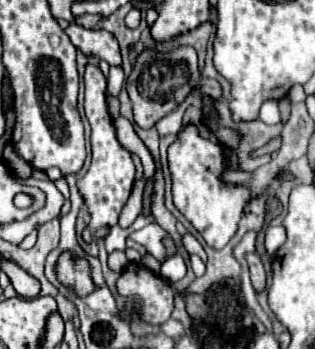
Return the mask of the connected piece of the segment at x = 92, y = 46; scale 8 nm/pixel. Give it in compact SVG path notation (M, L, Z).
M71 22L65 32L77 50L89 52L89 56L97 56L99 60L105 60L111 66L121 64L119 44L117 44L115 36L109 34L107 30L89 30L89 28L83 28L83 26Z

